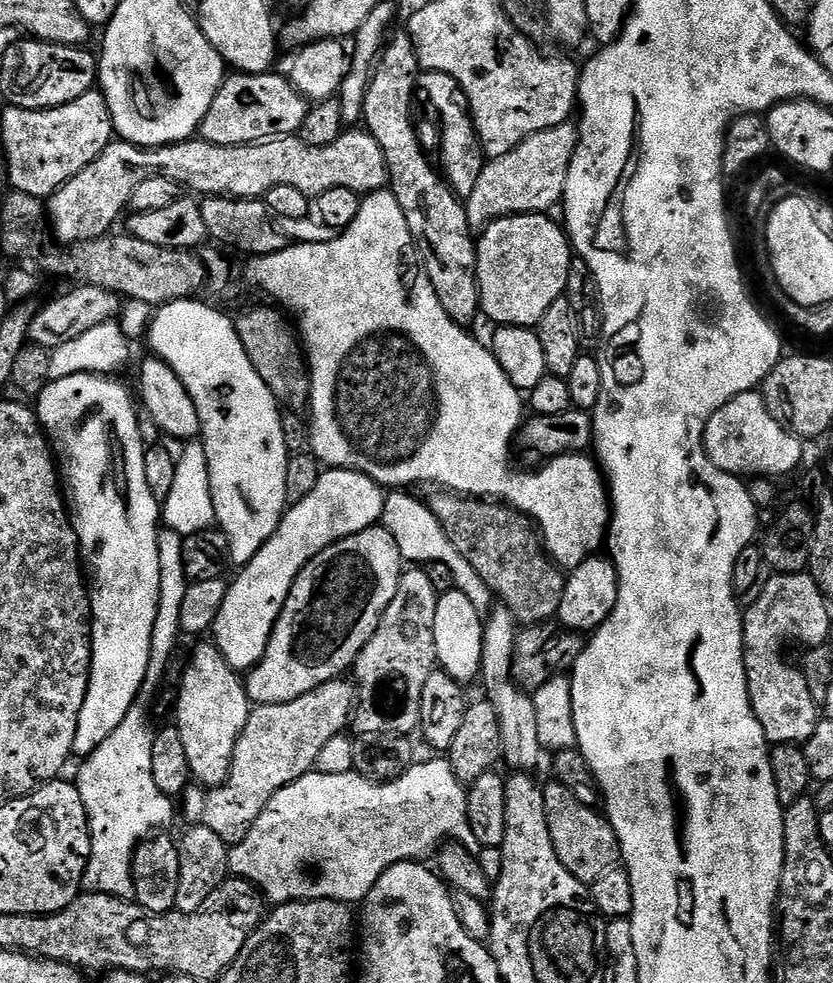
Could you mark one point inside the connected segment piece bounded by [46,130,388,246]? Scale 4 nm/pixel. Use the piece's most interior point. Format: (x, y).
(86, 208)

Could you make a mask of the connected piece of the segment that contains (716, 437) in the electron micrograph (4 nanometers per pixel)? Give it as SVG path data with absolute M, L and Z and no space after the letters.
M753 390L743 392L710 418L704 431L704 449L714 466L727 468L733 474L756 472L760 478L781 478L792 472L804 456L801 437L793 434L770 410L763 395Z

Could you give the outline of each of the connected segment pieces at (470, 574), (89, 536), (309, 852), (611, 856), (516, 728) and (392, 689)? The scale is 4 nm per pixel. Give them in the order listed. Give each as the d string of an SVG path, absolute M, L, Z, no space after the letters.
M404 490L391 491L384 502L383 527L398 542L400 557L412 564L427 564L430 561L446 562L446 566L453 571L456 587L459 592L466 594L468 599L479 611L487 613L494 604L492 591L482 581L474 566L466 560L457 550L457 547L450 542L443 526L438 522L438 518L429 510L427 503L418 500Z
M95 374L71 376L49 383L38 397L38 419L46 426L63 483L72 487L70 504L80 536L80 555L86 561L87 575L96 576L92 675L88 678L88 697L82 706L80 729L72 747L76 754L92 753L97 744L105 742L113 728L125 718L129 705L135 702L147 674L151 636L159 606L158 533L162 528L162 506L146 479L147 449L136 418L137 401L128 400L126 385L112 382L109 377Z
M447 759L424 760L421 764L420 761L413 763L412 768L406 770L406 774L387 782L367 780L355 770L346 774L322 774L313 770L307 772L302 778L298 778L290 786L278 790L278 794L274 794L274 798L270 798L266 810L262 810L262 814L254 822L250 834L246 834L246 838L242 838L240 844L231 845L228 853L228 871L233 877L247 880L259 891L261 888L272 899L273 905L288 904L291 900L342 900L345 904L352 906L355 905L355 900L356 903L363 902L368 897L370 890L374 890L374 882L378 882L378 878L382 878L382 874L386 874L386 870L390 870L390 866L407 860L423 861L425 858L431 857L441 844L451 840L464 844L466 850L471 852L479 853L481 850L480 842L474 836L474 830L468 817L468 788L461 784Z
M559 782L545 783L544 801L546 802L546 822L550 826L552 841L556 847L556 853L560 860L574 874L574 878L581 880L583 884L591 886L595 880L602 878L611 868L621 863L620 843L616 832L612 829L612 823L607 815L595 812L588 804L579 800L573 789L567 788Z
M496 606L491 609L484 625L482 658L479 679L484 680L486 699L494 706L500 719L500 747L502 760L512 770L536 770L542 749L538 740L538 710L534 710L532 696L516 683L512 659L516 653L518 621L509 608Z
M416 566L408 569L401 575L398 590L380 619L379 630L372 635L370 642L366 642L354 665L354 683L358 689L354 713L356 736L408 736L420 727L422 698L428 691L428 681L438 668L434 642L434 610L438 594L427 571Z

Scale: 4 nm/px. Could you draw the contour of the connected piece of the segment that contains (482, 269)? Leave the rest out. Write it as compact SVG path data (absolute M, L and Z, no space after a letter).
M529 214L527 216L503 216L501 220L495 220L489 224L487 228L479 233L476 242L476 277L480 283L480 310L486 317L489 316L493 320L493 325L503 326L505 324L516 324L519 328L532 328L539 324L542 314L546 314L546 310L550 310L550 306L555 300L561 299L565 295L568 287L568 275L570 274L570 266L574 259L574 249L566 235L565 229L559 223L556 224L551 220L548 214Z

